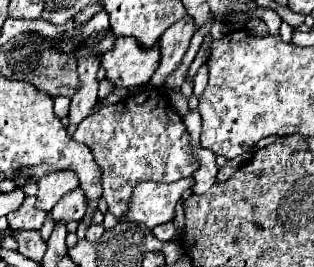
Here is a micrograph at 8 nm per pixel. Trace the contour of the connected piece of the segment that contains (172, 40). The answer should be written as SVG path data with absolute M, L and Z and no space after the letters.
M184 16L180 18L176 24L172 24L160 38L160 66L154 72L150 84L152 86L162 86L164 80L178 68L178 64L182 62L188 46L190 46L190 38L194 34L194 22L192 18Z

